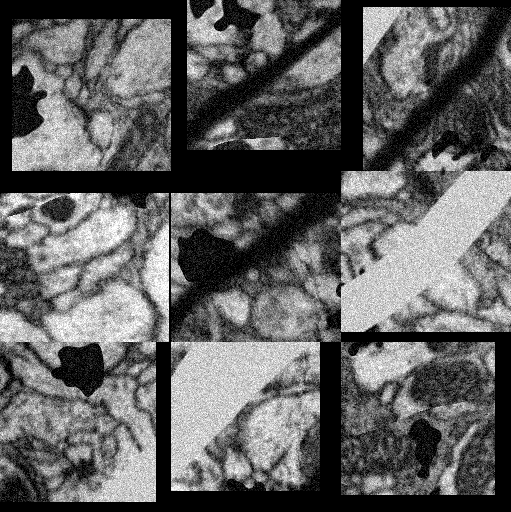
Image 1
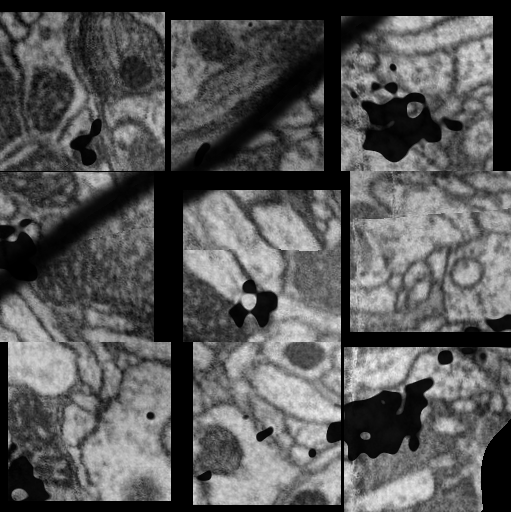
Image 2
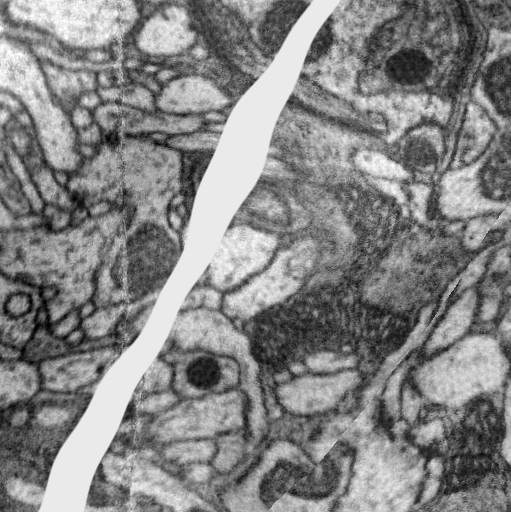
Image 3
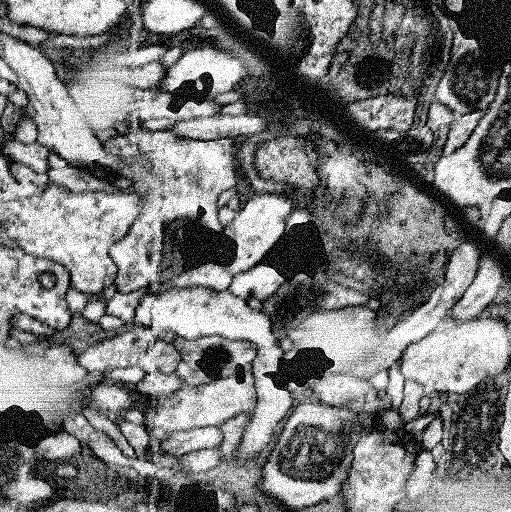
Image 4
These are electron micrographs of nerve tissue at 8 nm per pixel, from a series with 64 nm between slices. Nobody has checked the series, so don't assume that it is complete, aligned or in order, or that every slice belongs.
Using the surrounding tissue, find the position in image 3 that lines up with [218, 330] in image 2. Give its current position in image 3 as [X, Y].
[275, 337]

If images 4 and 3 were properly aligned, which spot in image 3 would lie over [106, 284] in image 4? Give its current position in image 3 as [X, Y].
[78, 306]

